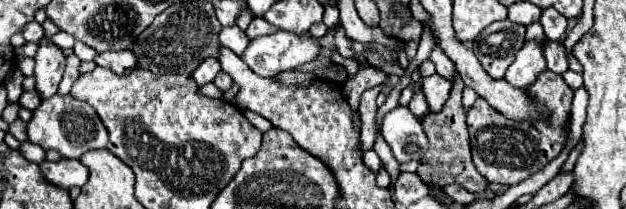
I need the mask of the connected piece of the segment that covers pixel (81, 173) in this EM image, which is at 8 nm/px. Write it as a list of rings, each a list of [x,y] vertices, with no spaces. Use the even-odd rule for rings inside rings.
[[[64,157],[60,161],[44,159],[40,163],[40,169],[50,183],[62,189],[70,189],[74,185],[82,187],[88,181],[88,169],[78,159],[64,159]]]

